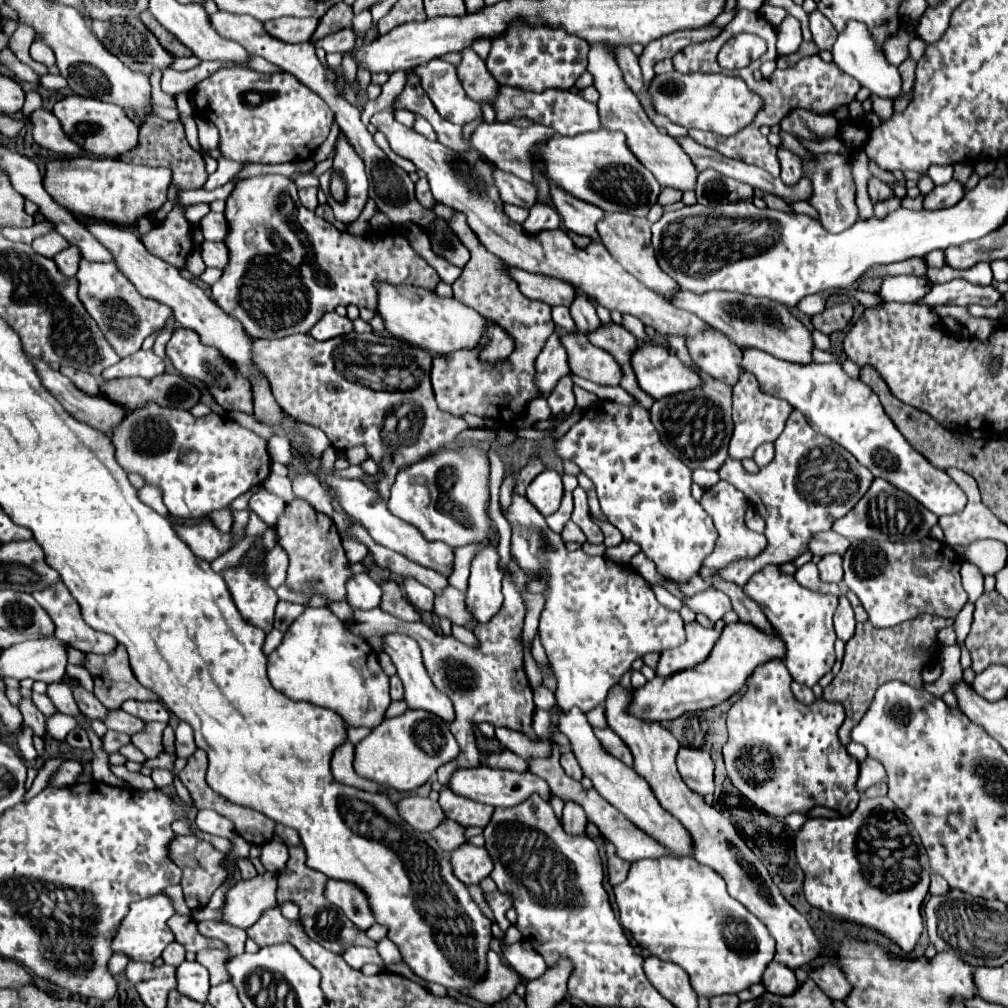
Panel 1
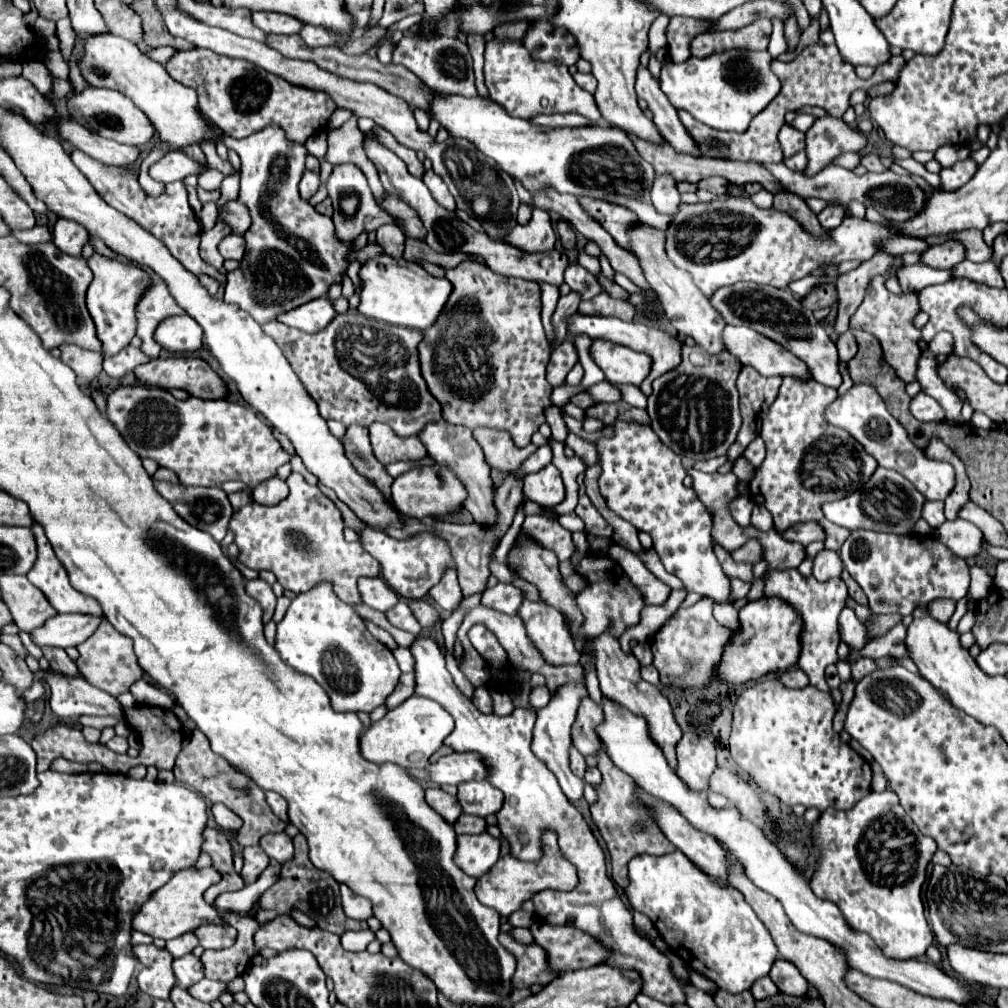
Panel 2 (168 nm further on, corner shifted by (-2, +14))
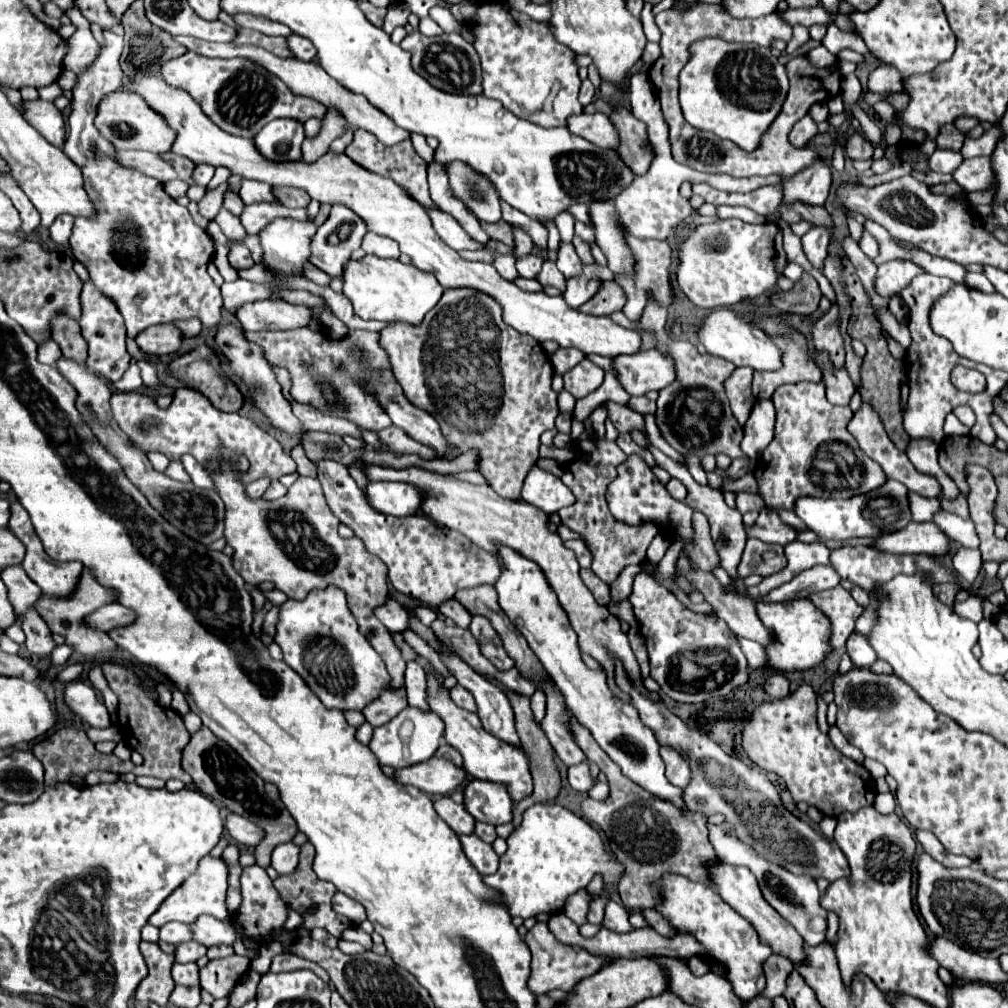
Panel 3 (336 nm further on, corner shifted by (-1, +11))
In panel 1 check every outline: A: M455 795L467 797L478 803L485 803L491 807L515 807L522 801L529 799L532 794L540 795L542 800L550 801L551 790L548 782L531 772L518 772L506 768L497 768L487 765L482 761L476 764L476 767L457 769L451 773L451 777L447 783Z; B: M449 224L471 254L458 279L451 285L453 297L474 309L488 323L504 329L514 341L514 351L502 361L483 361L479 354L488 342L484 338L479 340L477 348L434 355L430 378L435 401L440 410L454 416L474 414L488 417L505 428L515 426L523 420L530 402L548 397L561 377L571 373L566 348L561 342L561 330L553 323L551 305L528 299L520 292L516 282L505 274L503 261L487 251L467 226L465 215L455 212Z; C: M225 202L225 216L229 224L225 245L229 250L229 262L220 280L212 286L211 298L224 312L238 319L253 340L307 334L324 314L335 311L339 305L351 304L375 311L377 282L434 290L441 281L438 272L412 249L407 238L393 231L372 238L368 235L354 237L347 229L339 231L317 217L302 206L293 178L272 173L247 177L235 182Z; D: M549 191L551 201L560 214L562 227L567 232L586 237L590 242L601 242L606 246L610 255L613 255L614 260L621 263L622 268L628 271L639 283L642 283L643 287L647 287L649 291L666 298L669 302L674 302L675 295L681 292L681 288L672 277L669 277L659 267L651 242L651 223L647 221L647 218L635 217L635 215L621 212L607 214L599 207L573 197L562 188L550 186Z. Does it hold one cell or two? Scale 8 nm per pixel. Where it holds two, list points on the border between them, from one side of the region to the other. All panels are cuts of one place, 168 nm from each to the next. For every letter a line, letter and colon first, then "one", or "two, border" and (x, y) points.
A: one
B: two, border (555, 327), (534, 359), (534, 382), (542, 396)
C: one
D: two, border (607, 214), (596, 225), (601, 241)

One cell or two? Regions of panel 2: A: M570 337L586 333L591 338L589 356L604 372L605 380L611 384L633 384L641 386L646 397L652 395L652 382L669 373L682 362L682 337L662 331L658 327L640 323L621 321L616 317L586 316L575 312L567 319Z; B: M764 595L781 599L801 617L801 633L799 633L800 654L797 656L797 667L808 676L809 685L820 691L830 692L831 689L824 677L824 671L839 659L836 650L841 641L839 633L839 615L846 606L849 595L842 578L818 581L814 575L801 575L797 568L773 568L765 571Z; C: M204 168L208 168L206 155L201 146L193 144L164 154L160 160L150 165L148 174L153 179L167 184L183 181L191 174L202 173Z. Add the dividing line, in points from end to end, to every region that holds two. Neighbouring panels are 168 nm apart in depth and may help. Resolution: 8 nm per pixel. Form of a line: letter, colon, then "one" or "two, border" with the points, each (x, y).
A: two, border (591, 338), (606, 338), (643, 352), (650, 365), (641, 385)
B: one
C: two, border (179, 150), (189, 156), (203, 169)

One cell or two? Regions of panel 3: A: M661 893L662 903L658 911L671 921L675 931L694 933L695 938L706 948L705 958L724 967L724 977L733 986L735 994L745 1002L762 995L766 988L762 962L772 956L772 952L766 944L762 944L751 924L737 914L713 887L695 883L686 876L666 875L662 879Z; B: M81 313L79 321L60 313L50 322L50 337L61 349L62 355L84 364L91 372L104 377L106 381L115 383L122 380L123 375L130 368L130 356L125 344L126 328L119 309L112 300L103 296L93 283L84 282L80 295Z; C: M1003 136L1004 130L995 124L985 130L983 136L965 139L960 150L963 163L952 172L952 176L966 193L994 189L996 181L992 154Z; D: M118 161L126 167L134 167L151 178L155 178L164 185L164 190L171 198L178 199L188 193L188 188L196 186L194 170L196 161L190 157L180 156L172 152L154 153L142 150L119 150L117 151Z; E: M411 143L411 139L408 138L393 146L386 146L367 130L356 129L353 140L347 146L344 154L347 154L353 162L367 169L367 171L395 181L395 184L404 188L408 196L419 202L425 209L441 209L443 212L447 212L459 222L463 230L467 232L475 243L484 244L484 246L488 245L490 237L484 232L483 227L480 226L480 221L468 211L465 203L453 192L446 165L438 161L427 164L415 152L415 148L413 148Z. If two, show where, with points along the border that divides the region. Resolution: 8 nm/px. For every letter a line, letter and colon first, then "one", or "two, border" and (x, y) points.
A: one
B: two, border (78, 321), (80, 332), (87, 344), (87, 355), (83, 361), (84, 363)
C: two, border (991, 157), (978, 156), (964, 159)
D: two, border (163, 184), (170, 179), (181, 179), (189, 186)
E: two, border (428, 164), (427, 186), (429, 195), (438, 208)

